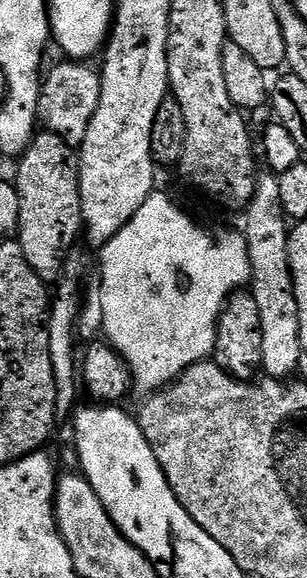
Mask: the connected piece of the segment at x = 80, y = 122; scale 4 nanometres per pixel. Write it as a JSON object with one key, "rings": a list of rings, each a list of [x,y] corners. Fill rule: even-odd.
{"rings":[[[63,62],[56,68],[48,67],[42,77],[43,89],[39,95],[38,123],[46,131],[60,136],[64,143],[76,150],[82,148],[85,134],[89,134],[89,122],[97,114],[101,102],[101,76],[83,62]]]}

